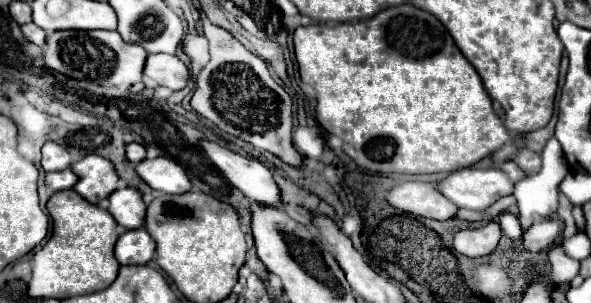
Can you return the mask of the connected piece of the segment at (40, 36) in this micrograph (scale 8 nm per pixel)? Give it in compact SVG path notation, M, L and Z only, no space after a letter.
M28 22L28 24L22 24L20 30L22 30L22 34L24 34L30 42L34 42L34 44L38 44L38 46L44 46L44 42L46 42L46 32L44 32L42 28L38 28L36 24Z

